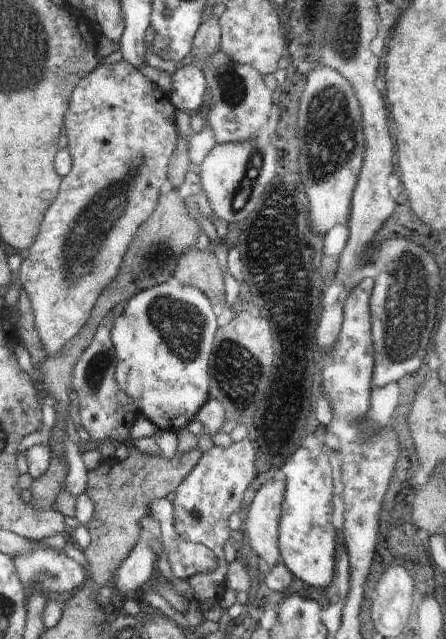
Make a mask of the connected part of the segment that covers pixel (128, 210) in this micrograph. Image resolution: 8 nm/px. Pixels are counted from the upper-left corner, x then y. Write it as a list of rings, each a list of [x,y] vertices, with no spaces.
[[[121,60],[116,64],[98,65],[92,74],[88,74],[86,78],[82,78],[70,98],[66,116],[64,116],[64,128],[68,132],[68,150],[72,154],[72,168],[67,176],[62,178],[58,196],[54,198],[54,202],[50,204],[50,208],[46,210],[44,220],[40,226],[40,232],[34,240],[34,244],[28,250],[28,258],[23,260],[18,274],[20,284],[23,290],[28,294],[30,306],[32,306],[32,314],[34,314],[34,328],[38,332],[38,338],[42,342],[42,350],[46,352],[46,358],[52,358],[54,354],[58,354],[76,334],[88,323],[91,316],[92,308],[96,304],[96,300],[100,297],[101,292],[110,285],[110,282],[118,274],[120,266],[124,261],[124,256],[128,251],[128,246],[132,242],[132,238],[136,236],[140,224],[145,222],[152,212],[156,209],[160,194],[167,188],[168,182],[168,164],[171,156],[177,148],[179,142],[179,135],[176,131],[176,108],[172,105],[170,95],[163,91],[161,87],[150,82],[143,74],[130,62]]]

